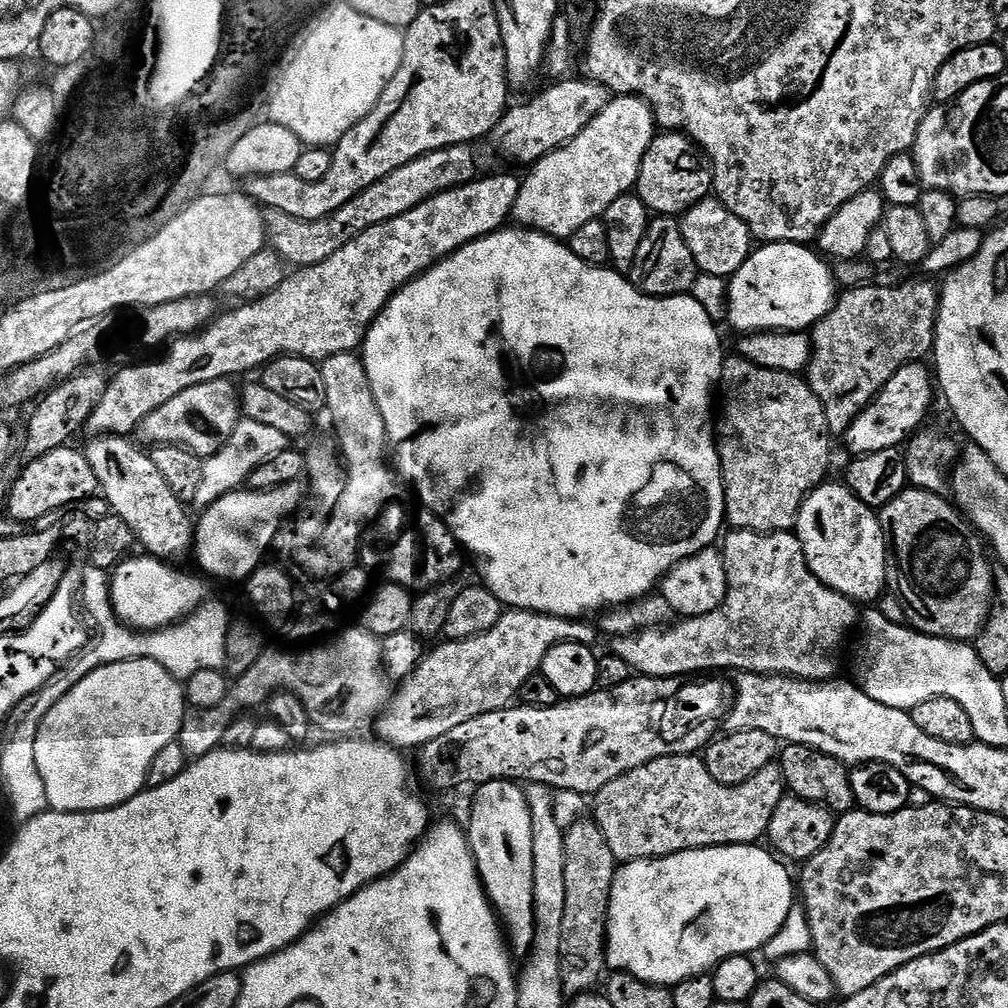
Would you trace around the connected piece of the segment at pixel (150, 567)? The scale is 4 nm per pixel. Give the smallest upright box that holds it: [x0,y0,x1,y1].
[110,554,205,630]

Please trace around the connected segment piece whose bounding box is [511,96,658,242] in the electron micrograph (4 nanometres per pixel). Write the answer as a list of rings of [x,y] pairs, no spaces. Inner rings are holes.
[[[616,96],[609,99],[598,118],[594,118],[594,122],[590,122],[590,126],[586,126],[582,134],[578,134],[558,150],[541,156],[527,169],[528,177],[521,179],[516,189],[511,219],[519,227],[542,232],[545,236],[553,236],[555,240],[567,242],[574,230],[579,230],[584,223],[601,219],[610,202],[614,202],[614,198],[627,196],[635,189],[642,158],[657,132],[658,125],[651,104],[638,96]]]

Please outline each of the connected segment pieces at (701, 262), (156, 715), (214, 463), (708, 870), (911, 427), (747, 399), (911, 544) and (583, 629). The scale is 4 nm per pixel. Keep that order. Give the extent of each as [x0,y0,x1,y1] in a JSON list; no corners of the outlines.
[[679,198,754,277],[34,660,186,812],[195,419,290,510],[607,843,794,986],[842,362,934,457],[716,354,833,532],[878,486,994,642],[374,611,598,750]]

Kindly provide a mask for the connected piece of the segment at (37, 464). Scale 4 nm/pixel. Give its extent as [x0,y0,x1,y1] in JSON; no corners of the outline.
[7,447,97,526]

